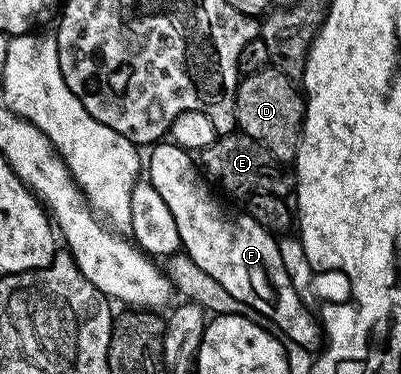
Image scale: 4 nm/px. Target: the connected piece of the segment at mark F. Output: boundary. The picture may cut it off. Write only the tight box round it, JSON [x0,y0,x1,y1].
[146,141,321,348]

